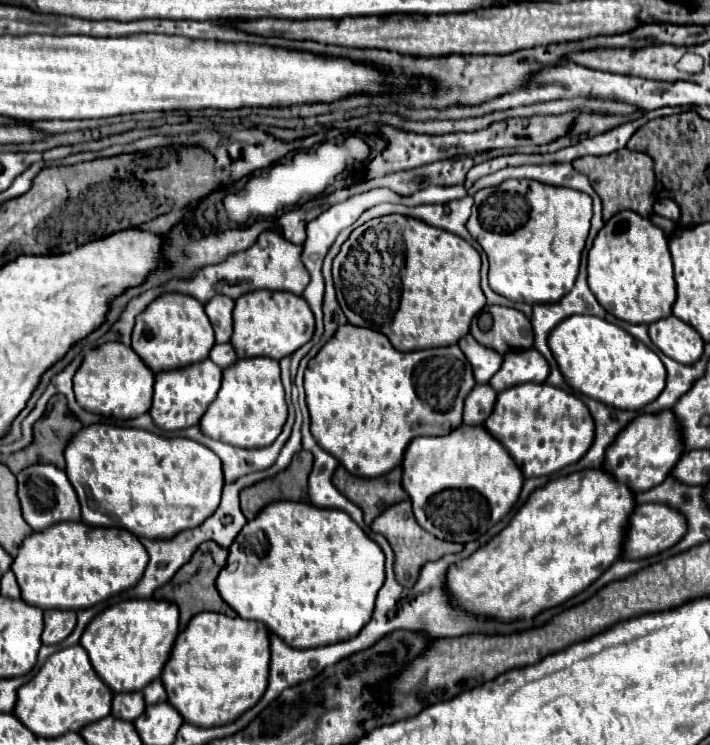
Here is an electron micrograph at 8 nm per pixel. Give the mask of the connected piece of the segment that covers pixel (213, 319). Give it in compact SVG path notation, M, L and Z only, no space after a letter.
M213 296L207 304L205 304L205 314L215 330L215 342L223 344L231 340L233 334L233 306L235 302L227 296Z

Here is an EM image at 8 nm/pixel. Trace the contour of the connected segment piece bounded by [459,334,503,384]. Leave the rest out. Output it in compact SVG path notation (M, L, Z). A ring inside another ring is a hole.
M471 334L463 336L459 340L459 348L463 350L463 354L467 356L471 368L473 368L473 376L477 380L477 384L485 384L491 380L491 376L501 368L503 356L491 348L481 346Z

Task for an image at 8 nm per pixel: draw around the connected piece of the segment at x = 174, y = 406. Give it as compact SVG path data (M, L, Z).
M203 360L199 364L191 364L179 370L159 372L155 378L153 406L149 410L155 426L159 426L161 430L181 430L199 424L207 406L215 400L219 386L221 386L221 368L211 360Z

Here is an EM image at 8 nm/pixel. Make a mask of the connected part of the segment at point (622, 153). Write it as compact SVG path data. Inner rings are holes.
M621 148L609 156L577 158L573 160L573 168L577 168L577 172L589 178L589 182L593 184L593 190L603 200L603 220L605 222L621 210L633 210L645 218L653 216L655 174L653 174L653 160L647 154Z

